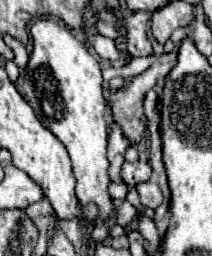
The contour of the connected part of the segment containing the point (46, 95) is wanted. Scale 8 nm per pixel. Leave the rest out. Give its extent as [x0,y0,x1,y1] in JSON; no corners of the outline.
[21,19,113,221]

